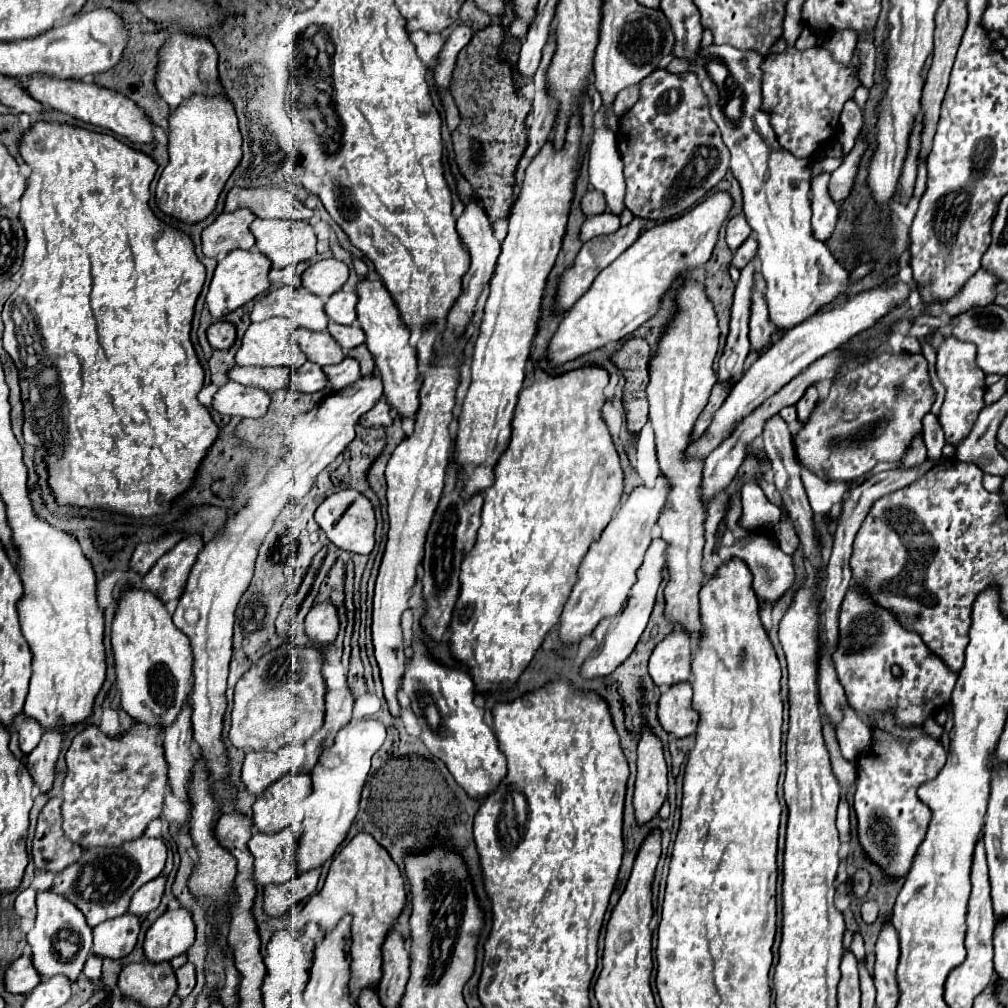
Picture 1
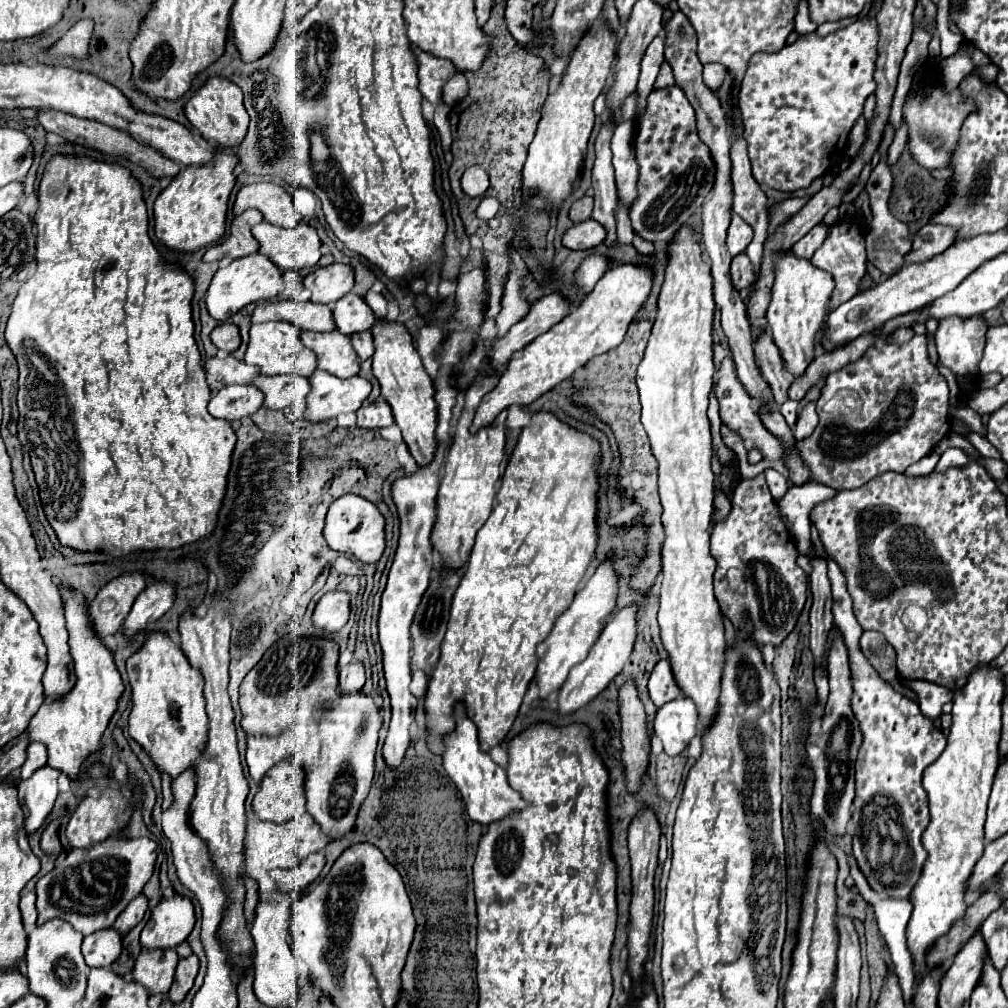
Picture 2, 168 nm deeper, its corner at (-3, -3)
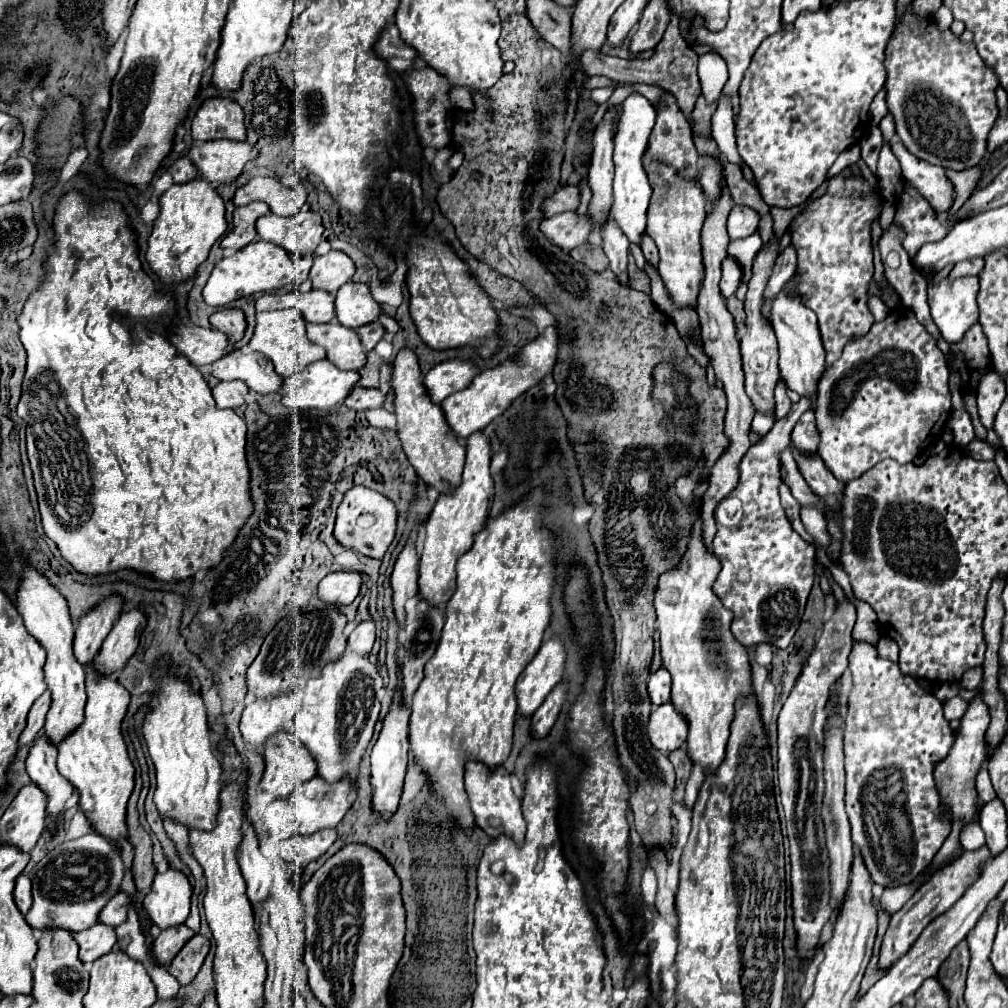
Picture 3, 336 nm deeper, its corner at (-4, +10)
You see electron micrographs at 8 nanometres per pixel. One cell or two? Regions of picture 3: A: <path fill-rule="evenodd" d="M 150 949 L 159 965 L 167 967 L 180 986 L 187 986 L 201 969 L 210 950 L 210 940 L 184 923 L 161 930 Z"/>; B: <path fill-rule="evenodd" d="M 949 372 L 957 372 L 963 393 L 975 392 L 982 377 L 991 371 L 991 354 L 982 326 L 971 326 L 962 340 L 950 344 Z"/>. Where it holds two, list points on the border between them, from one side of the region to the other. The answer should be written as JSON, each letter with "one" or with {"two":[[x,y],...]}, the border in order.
{"A":{"two":[[195,933],[175,954],[167,966]]},"B":"one"}

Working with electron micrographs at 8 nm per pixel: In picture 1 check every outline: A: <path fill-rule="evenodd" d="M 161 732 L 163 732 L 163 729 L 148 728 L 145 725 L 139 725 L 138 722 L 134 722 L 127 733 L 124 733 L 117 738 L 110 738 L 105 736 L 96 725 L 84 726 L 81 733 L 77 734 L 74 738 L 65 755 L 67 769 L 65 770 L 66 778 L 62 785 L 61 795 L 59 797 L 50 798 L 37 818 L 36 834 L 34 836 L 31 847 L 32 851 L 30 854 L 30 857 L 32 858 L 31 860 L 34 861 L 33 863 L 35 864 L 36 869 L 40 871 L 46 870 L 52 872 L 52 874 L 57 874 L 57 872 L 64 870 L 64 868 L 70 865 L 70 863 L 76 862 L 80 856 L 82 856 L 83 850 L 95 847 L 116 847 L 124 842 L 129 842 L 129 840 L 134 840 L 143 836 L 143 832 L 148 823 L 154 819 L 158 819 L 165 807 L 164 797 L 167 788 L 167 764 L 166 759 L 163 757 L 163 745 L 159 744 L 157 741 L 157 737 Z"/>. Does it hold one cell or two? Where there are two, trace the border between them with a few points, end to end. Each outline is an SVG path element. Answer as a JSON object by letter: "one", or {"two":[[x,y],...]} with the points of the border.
{"A":{"two":[[61,796],[61,830],[83,849]]}}

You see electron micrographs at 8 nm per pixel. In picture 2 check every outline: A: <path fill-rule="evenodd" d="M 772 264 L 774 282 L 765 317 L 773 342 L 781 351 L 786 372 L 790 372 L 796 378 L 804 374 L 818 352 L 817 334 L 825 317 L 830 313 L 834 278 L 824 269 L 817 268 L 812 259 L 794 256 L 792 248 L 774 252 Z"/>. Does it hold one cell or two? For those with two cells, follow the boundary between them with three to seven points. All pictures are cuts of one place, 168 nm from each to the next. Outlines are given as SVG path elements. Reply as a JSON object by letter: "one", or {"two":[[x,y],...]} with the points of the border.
{"A":"one"}

